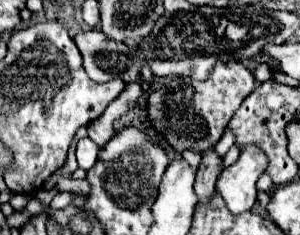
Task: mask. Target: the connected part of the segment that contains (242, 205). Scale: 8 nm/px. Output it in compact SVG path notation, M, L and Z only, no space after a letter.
M249 146L241 152L239 160L225 168L217 178L215 190L225 200L231 214L249 212L257 200L257 178L267 168L267 156L263 150Z

